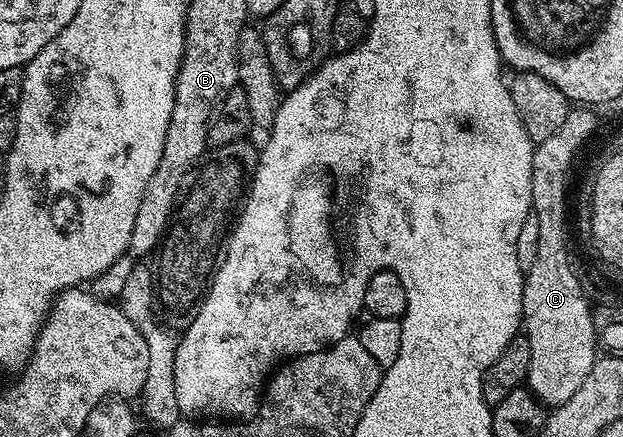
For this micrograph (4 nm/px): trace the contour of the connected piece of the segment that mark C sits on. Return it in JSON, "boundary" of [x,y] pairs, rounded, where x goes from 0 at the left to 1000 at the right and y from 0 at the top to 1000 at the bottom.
{"boundary":[[[925,243],[913,254],[909,279],[900,293],[883,307],[883,316],[865,323],[854,341],[854,485],[864,508],[864,590],[857,609],[844,618],[841,634],[841,680],[835,693],[838,707],[838,760],[848,773],[851,792],[851,847],[844,886],[868,924],[881,936],[896,934],[915,920],[917,906],[934,883],[941,856],[960,822],[960,780],[950,719],[952,698],[944,698],[944,677],[918,616],[918,595],[912,588],[912,391],[918,384],[918,364],[925,346],[942,325],[957,293],[955,254],[937,243]]]}

